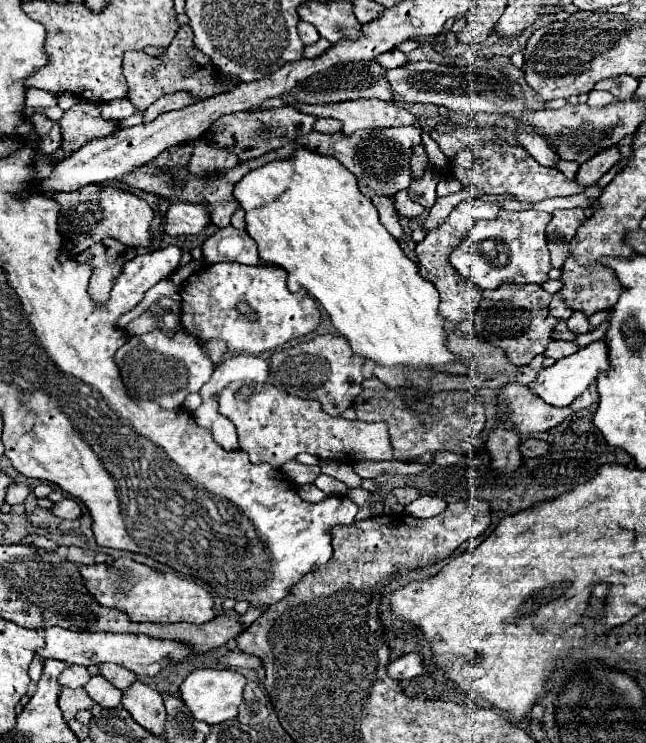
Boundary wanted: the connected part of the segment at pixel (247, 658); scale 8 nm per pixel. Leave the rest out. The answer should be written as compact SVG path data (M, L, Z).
M228 652L222 660L220 660L224 666L232 666L232 668L252 668L256 672L262 672L264 670L264 664L258 656L252 656L252 654L244 654L244 652Z

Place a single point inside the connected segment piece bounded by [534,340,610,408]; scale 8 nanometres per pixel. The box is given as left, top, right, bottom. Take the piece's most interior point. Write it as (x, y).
(558, 385)

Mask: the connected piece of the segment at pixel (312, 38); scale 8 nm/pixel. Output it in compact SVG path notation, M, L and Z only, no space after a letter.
M298 22L298 34L300 34L300 40L306 44L306 46L310 46L310 44L314 44L314 42L318 42L320 40L320 36L318 36L318 32L310 26L310 24L306 24L306 22Z

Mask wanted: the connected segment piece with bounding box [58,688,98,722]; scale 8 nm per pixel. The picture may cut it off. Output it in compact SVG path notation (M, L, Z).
M60 688L60 710L64 714L64 720L70 722L76 712L80 710L94 710L98 704L86 694L86 690L70 690L70 688Z

